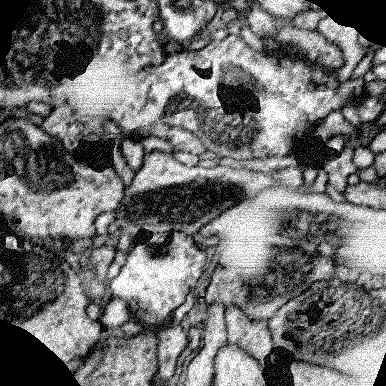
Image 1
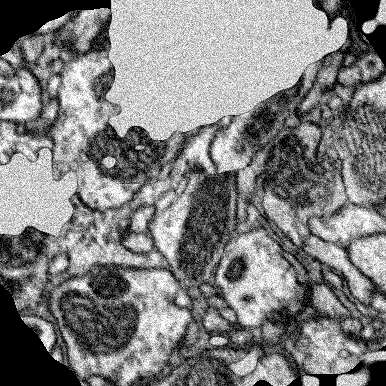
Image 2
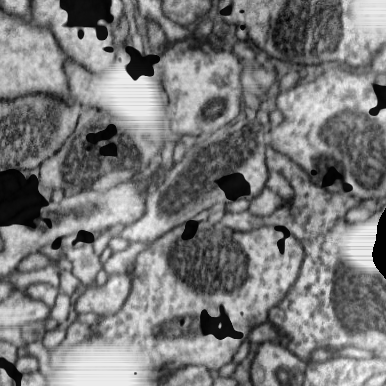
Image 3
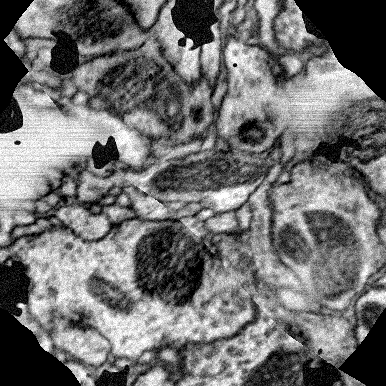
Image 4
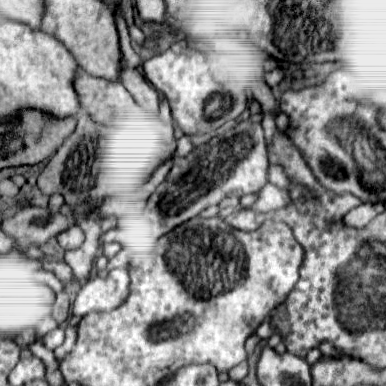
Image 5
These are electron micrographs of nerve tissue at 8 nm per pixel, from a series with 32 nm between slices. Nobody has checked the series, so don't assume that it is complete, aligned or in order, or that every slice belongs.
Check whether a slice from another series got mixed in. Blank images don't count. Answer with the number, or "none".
none

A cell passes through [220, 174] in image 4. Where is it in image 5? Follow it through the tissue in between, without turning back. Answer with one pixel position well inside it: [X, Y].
[234, 163]

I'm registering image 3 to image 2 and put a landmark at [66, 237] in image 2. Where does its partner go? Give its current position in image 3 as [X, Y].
[335, 232]

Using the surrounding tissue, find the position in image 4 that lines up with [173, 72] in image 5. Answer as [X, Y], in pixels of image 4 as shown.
[244, 69]

